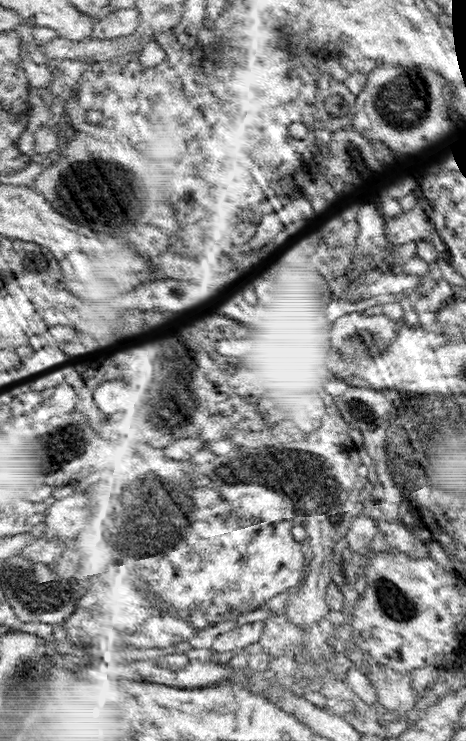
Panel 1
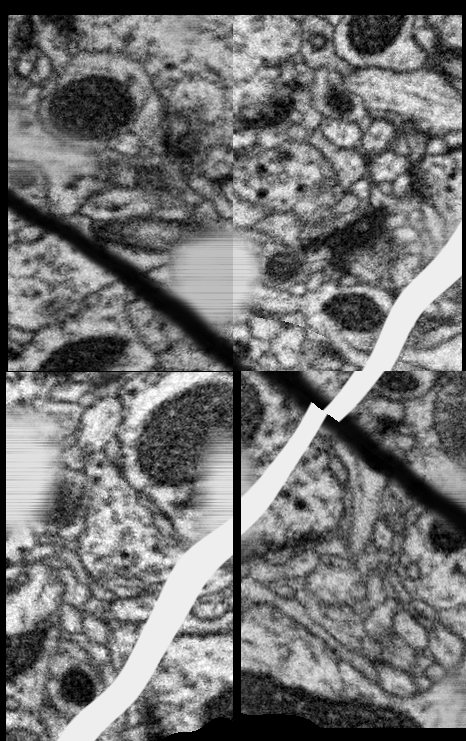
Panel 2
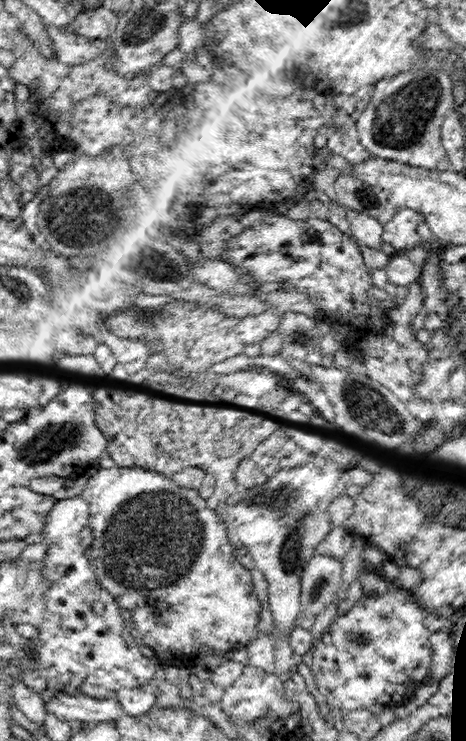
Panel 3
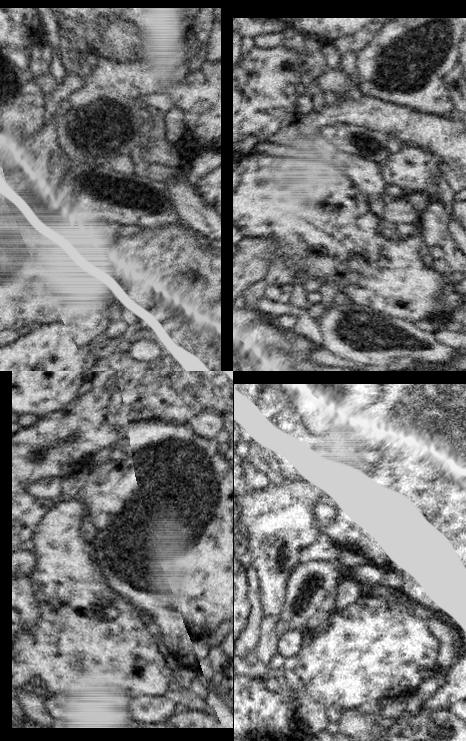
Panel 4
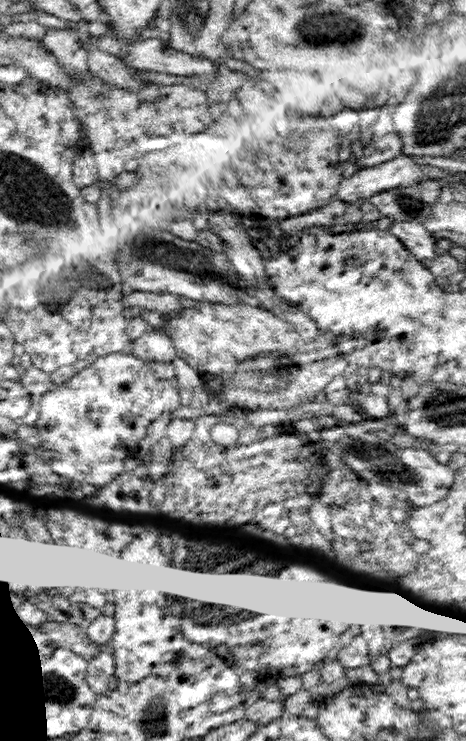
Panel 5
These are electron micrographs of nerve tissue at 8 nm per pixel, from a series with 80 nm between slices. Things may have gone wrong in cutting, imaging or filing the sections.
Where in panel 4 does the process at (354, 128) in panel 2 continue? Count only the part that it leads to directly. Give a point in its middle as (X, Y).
(366, 174)

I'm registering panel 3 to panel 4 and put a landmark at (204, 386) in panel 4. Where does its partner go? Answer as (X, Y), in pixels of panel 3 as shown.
(189, 438)

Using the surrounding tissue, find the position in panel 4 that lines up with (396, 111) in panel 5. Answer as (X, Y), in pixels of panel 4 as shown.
(363, 49)

